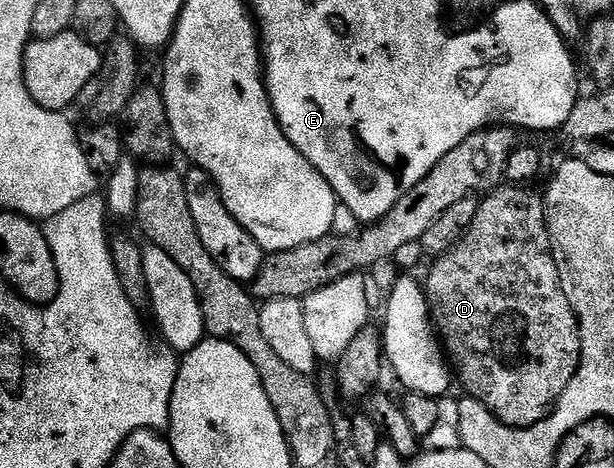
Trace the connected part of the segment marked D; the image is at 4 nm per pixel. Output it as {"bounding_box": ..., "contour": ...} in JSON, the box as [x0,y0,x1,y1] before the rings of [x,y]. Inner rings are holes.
{"bounding_box":[423,185,581,427],"contour":[[[501,185],[490,190],[478,202],[475,221],[465,232],[461,242],[448,255],[440,256],[434,262],[437,264],[430,269],[429,280],[424,280],[423,283],[425,298],[429,301],[429,314],[436,334],[439,336],[439,342],[455,372],[456,382],[458,379],[465,386],[464,394],[468,398],[479,400],[482,408],[497,418],[500,423],[504,423],[506,427],[530,427],[549,416],[553,406],[559,401],[563,389],[567,389],[581,360],[581,329],[577,326],[577,315],[569,304],[568,294],[563,290],[562,276],[561,279],[557,276],[559,263],[549,242],[549,230],[545,228],[545,204],[538,196],[536,199],[525,191],[528,190],[517,185]]]}

